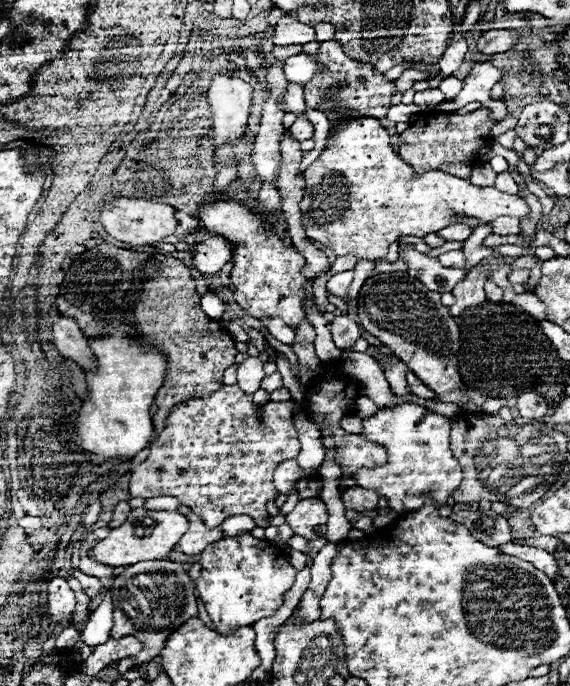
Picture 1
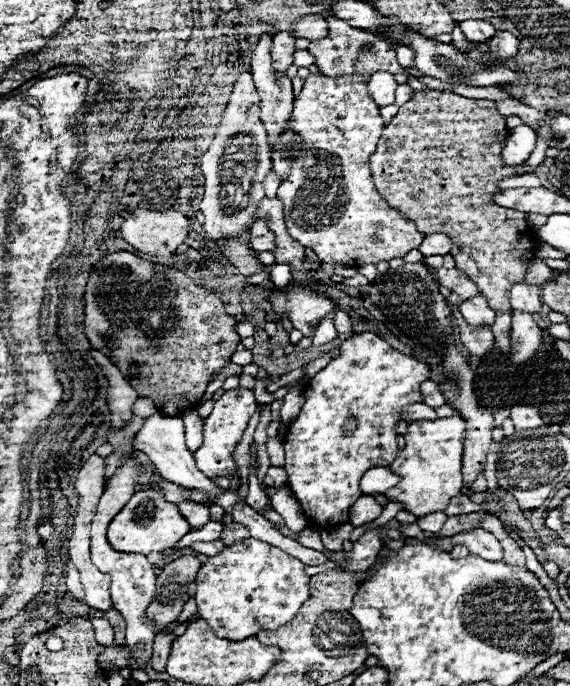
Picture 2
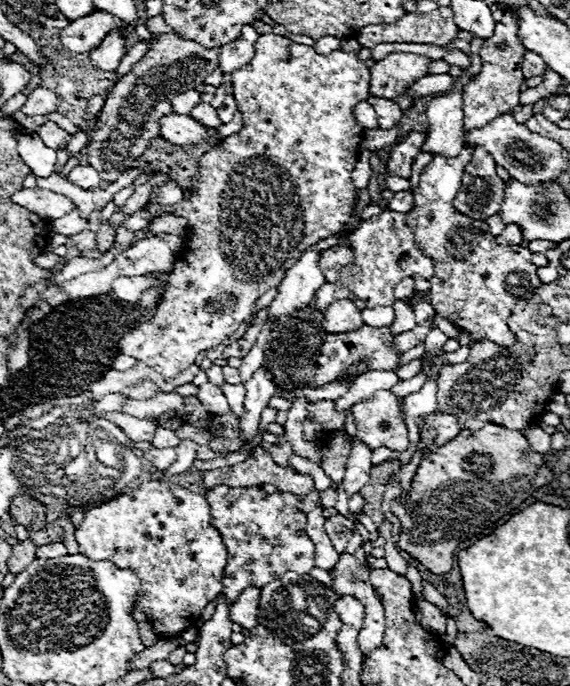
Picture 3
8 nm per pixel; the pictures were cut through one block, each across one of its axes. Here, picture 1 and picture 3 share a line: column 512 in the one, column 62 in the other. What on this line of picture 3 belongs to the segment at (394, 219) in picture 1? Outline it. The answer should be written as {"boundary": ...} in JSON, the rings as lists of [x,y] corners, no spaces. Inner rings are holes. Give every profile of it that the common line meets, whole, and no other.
{"boundary":[[[22,188],[16,194],[12,194],[12,202],[48,220],[62,218],[74,210],[74,204],[70,198],[52,190],[42,190],[42,188]]]}

